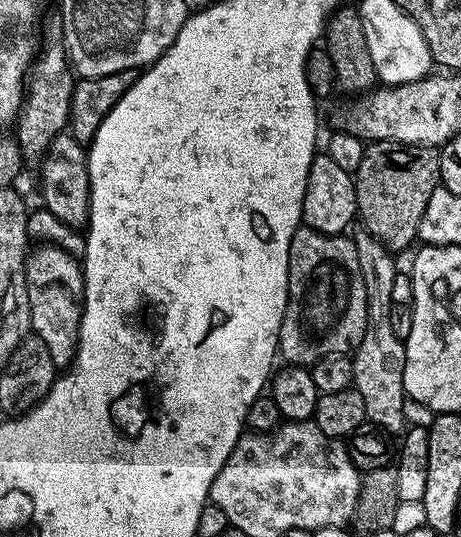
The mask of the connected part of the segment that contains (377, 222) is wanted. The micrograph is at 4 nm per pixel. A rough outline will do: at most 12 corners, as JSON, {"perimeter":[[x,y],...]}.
{"perimeter":[[365,146],[356,213],[384,248],[420,234],[440,152]]}

